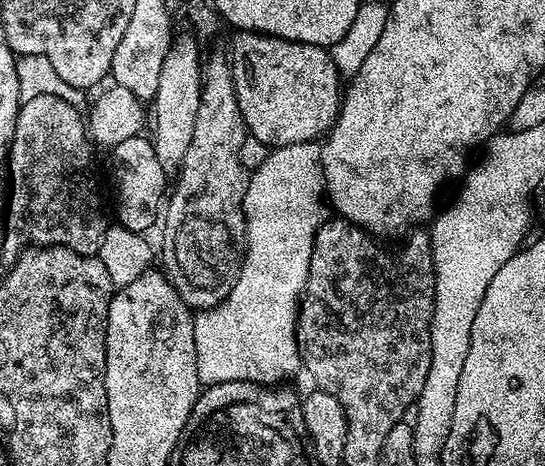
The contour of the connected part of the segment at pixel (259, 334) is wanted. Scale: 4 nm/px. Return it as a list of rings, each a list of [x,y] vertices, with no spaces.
[[[316,140],[271,149],[265,160],[249,175],[244,195],[244,221],[248,239],[240,273],[226,298],[212,308],[203,309],[194,319],[194,346],[201,385],[249,380],[255,384],[279,385],[302,368],[296,341],[296,319],[300,296],[310,274],[310,258],[317,230],[326,219],[326,189],[322,148]]]

